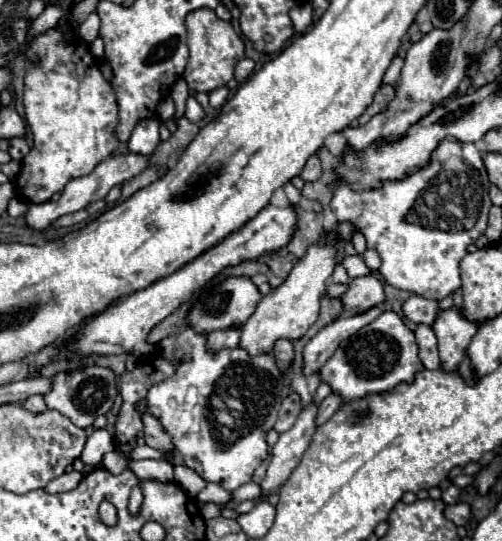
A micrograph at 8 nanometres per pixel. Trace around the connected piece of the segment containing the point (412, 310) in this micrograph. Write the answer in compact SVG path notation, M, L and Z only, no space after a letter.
M411 295L403 303L403 315L413 323L433 325L433 321L437 319L437 311L439 311L439 303L433 299L425 299L421 295Z

